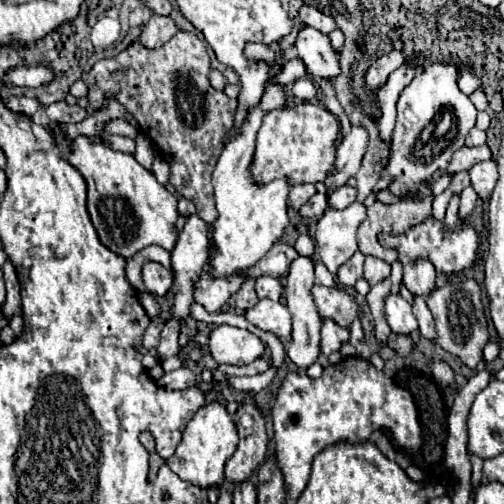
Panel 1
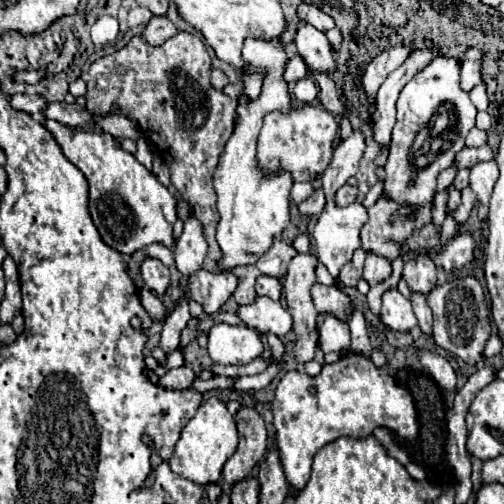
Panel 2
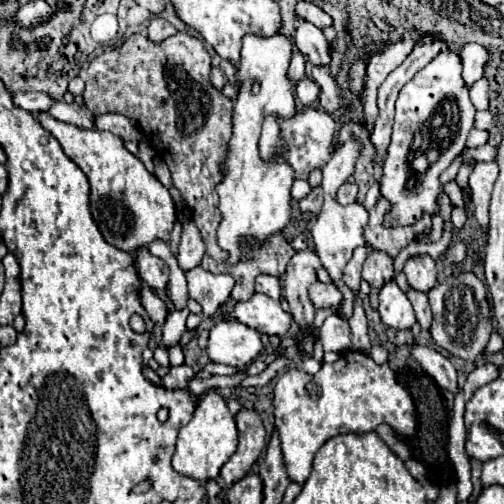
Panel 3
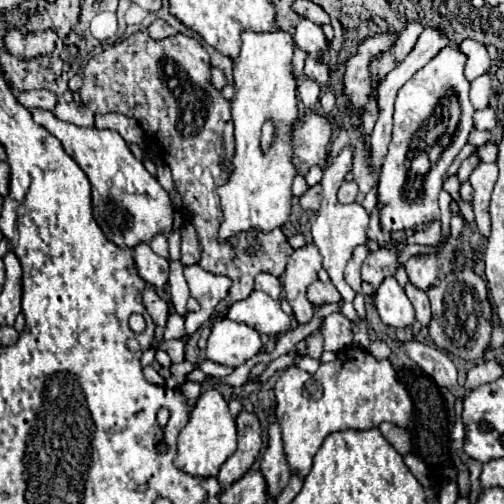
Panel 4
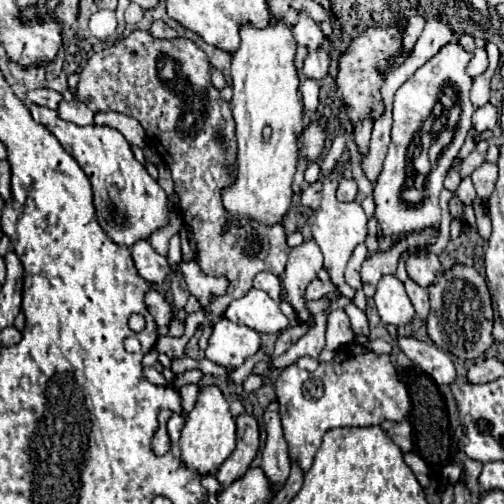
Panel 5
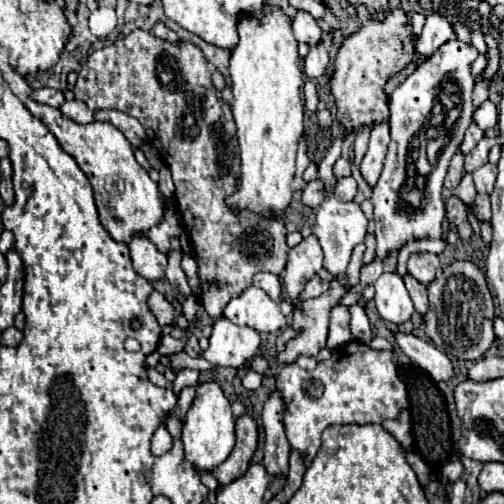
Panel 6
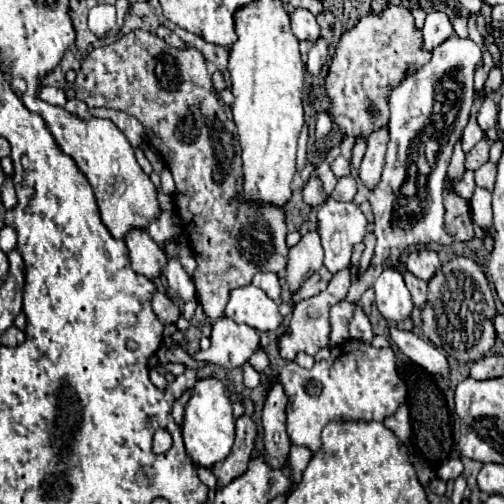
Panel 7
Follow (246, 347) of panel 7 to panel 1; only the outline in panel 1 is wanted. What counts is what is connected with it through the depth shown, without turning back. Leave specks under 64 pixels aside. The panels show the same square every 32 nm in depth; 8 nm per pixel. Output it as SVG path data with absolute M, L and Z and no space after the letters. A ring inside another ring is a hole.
M222 324L210 334L210 354L218 364L246 366L264 354L264 344L248 330Z

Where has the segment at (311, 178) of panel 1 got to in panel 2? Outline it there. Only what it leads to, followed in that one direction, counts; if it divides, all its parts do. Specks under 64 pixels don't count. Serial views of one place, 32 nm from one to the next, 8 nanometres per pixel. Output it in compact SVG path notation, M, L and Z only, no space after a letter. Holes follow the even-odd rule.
M304 104L290 112L270 112L264 116L264 126L258 136L258 168L268 176L276 176L282 172L290 172L294 182L312 182L314 178L322 178L324 170L328 168L332 154L334 154L334 140L338 136L338 122L336 118L324 110L322 106Z

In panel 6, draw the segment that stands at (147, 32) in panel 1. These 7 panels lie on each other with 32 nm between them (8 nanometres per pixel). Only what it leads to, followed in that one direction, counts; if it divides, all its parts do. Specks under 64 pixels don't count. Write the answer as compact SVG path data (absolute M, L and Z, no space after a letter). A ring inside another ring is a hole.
M158 22L154 28L152 28L152 34L156 38L162 38L162 40L168 40L168 42L178 42L178 34L174 30L170 30L164 22Z

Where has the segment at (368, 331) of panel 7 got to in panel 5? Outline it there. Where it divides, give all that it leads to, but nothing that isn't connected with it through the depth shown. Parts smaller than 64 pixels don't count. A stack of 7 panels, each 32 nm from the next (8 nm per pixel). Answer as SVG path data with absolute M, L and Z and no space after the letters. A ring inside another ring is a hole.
M348 304L348 306L344 308L344 312L348 314L348 318L350 318L350 322L352 322L354 332L356 332L356 334L366 334L366 336L368 336L368 322L366 322L366 314L364 314L364 312L360 312L354 304Z

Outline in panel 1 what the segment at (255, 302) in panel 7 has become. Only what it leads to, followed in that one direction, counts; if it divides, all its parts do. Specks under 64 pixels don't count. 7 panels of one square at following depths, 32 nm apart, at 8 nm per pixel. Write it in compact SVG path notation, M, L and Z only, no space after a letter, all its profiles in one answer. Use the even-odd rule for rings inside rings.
M260 300L246 314L246 320L264 332L272 332L278 338L290 336L290 312L280 302Z

